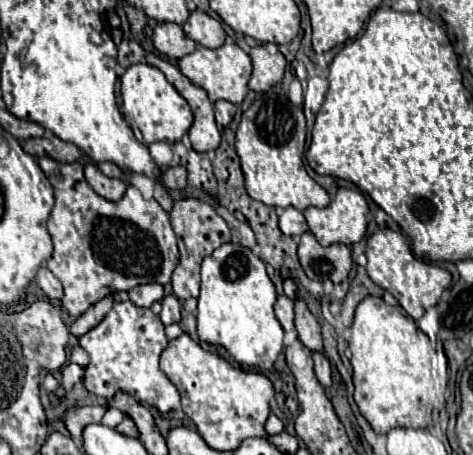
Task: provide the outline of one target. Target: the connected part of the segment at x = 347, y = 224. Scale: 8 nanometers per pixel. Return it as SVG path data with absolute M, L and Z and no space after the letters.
M337 189L335 199L323 207L309 207L303 211L309 231L321 245L353 245L365 237L367 231L367 201L357 189Z

